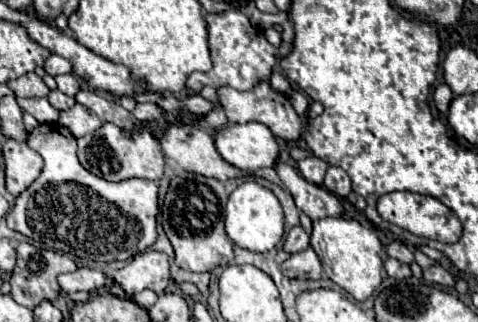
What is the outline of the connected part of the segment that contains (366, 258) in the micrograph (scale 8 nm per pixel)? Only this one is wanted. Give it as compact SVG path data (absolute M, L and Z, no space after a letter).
M323 218L312 223L310 246L322 263L330 265L328 278L344 288L354 300L364 302L382 284L382 242L380 238L348 218Z

